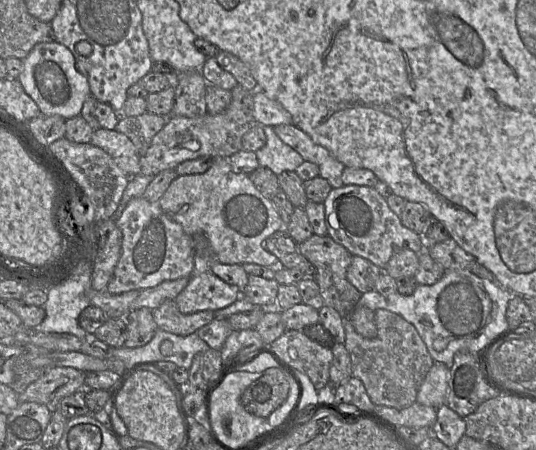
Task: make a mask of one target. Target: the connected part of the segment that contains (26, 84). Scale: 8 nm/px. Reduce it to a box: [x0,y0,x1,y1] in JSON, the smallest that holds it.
[18,41,91,119]

